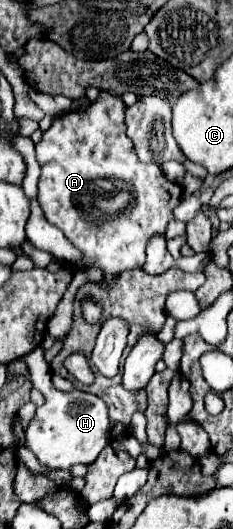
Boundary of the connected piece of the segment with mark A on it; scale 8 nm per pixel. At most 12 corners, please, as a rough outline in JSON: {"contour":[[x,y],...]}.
{"contour":[[120,97],[36,145],[38,201],[106,289],[182,185],[140,163]]}

